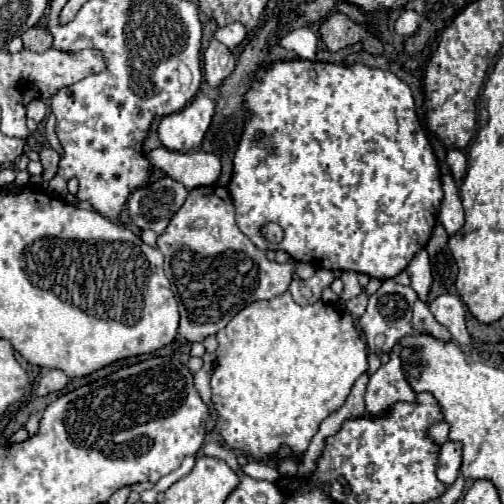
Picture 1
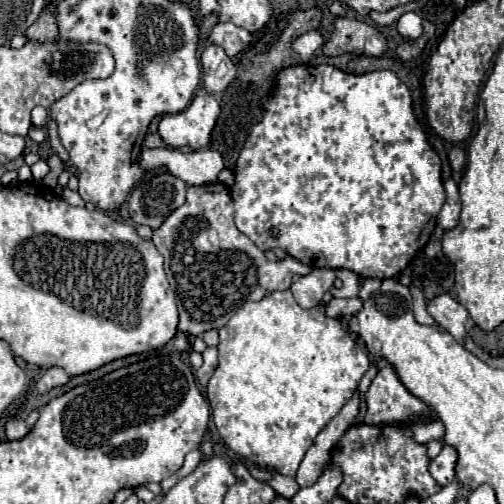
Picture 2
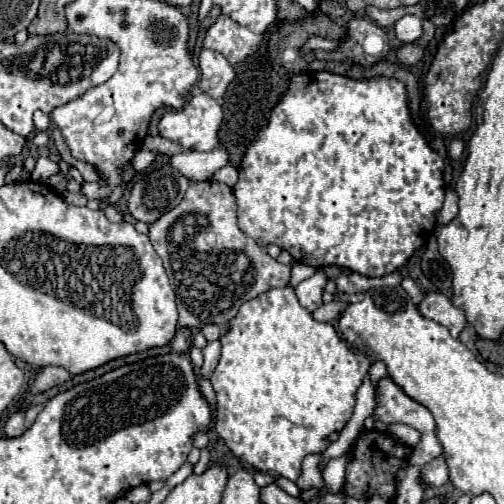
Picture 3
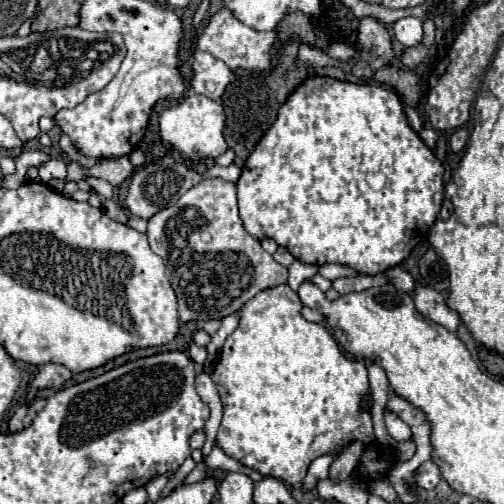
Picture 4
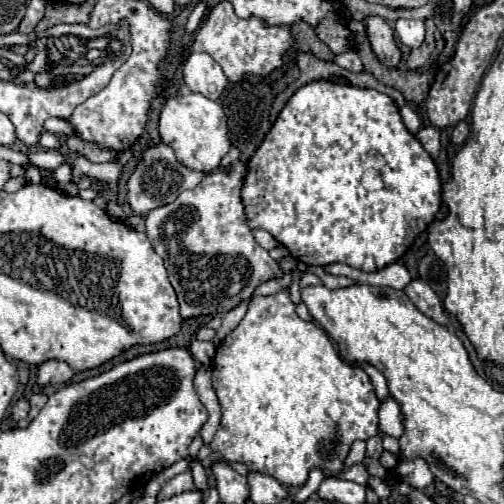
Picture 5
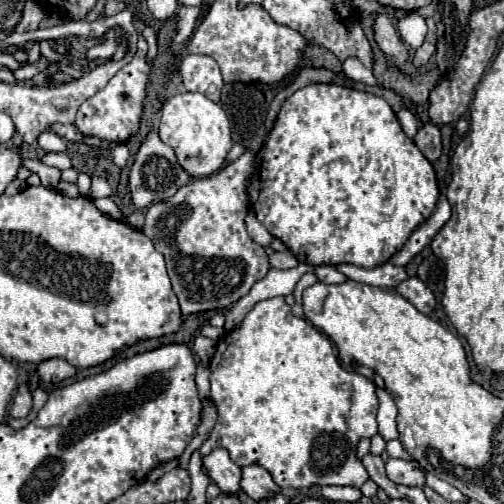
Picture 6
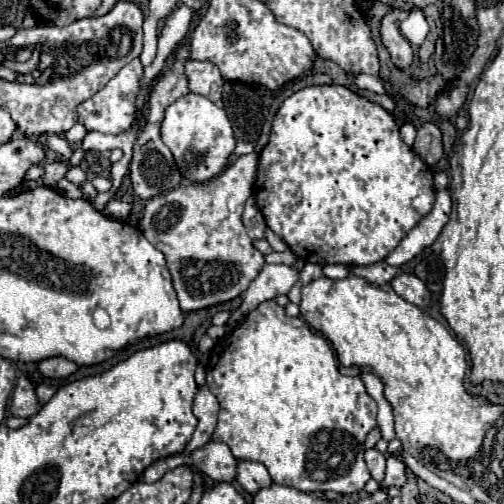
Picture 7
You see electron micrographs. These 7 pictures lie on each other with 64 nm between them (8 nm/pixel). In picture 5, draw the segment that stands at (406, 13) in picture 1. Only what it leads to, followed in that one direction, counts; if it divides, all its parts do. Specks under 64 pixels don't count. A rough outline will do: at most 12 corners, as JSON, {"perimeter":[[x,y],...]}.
{"perimeter":[[396,20],[394,32],[408,48],[424,42],[422,20]]}

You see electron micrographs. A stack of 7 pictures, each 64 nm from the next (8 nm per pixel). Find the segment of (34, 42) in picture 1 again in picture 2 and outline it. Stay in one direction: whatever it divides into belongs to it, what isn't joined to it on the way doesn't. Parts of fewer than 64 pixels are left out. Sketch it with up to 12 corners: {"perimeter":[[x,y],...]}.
{"perimeter":[[46,8],[26,30],[30,42],[58,38],[56,8]]}

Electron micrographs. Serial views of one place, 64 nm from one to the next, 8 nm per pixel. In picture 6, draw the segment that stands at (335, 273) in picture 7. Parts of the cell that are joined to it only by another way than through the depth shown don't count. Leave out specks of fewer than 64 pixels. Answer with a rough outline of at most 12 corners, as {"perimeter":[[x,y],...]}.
{"perimeter":[[318,266],[312,272],[322,284],[342,284],[348,278],[332,266]]}

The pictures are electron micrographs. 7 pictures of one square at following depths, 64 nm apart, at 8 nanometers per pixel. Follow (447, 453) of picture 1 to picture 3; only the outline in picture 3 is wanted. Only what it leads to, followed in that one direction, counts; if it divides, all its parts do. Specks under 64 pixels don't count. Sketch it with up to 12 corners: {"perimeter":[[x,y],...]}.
{"perimeter":[[438,456],[422,468],[432,488],[450,482],[446,458]]}

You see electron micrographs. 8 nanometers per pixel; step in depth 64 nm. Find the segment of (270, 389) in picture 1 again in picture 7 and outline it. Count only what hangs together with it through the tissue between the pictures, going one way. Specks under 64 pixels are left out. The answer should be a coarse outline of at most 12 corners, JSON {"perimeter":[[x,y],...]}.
{"perimeter":[[276,300],[216,342],[212,440],[356,494],[376,402]]}

